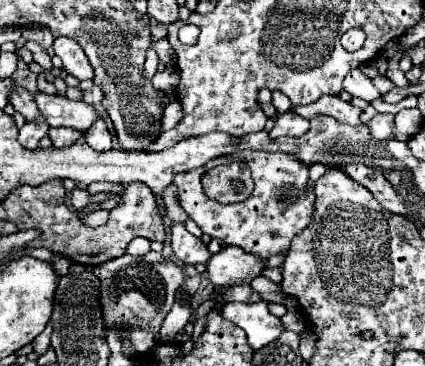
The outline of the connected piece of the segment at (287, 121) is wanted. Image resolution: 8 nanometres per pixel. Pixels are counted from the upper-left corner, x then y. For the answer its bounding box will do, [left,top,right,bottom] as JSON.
[269,111,309,139]

